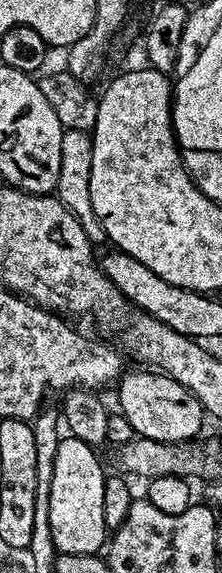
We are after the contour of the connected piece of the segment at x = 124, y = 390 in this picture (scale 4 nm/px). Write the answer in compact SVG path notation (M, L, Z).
M155 370L128 371L118 381L118 411L133 426L136 437L155 439L159 443L185 444L194 441L203 428L205 413L201 402L185 386L181 386L172 376Z

